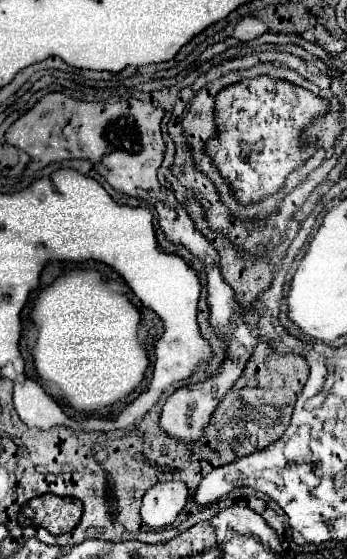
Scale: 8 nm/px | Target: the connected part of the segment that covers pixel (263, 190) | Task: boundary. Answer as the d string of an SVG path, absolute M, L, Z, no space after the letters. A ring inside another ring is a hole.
M268 76L242 80L216 96L220 134L208 142L206 152L212 156L220 174L230 182L240 204L258 202L276 194L284 186L286 176L310 158L314 146L302 144L300 134L312 118L326 114L326 110L328 102L320 96Z

